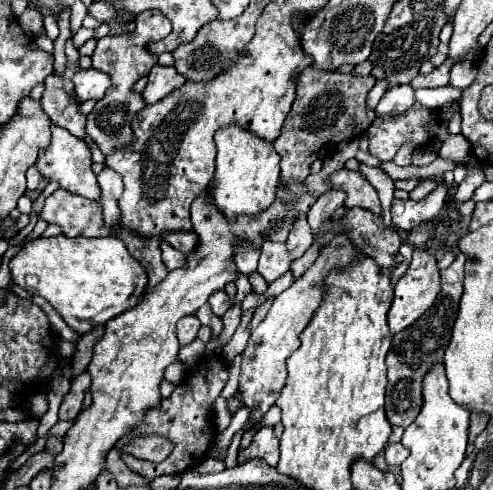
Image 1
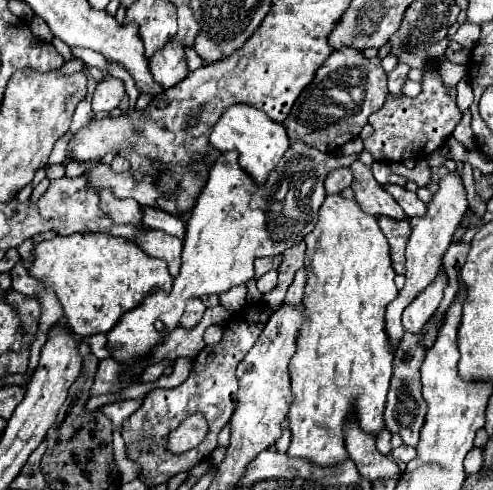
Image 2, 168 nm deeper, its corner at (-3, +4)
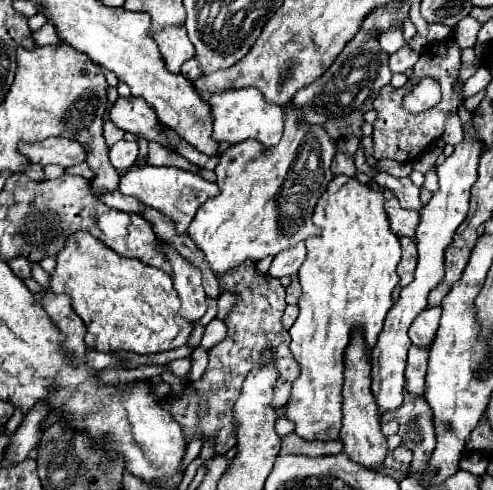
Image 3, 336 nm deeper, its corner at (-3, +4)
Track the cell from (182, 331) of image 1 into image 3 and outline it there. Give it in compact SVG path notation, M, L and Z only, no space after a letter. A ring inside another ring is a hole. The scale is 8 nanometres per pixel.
M164 243L164 251L172 263L174 287L182 301L180 315L186 321L196 323L206 313L206 293L200 285L200 271L198 271L198 267L188 263L182 255L178 255L172 245Z

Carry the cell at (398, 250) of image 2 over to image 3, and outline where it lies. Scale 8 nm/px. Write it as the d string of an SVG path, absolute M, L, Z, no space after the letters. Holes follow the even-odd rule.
M398 237L402 245L402 259L398 263L398 275L400 275L400 285L406 287L414 279L414 269L416 269L416 241L412 237Z

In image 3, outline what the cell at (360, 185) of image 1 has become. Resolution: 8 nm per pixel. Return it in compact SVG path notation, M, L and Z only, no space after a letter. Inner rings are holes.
M374 181L370 183L372 189L378 189L386 195L386 201L384 201L384 211L388 215L388 221L390 221L390 229L396 233L396 235L408 235L408 237L414 237L414 229L418 225L418 211L406 211L398 205L398 199L386 189L380 189Z

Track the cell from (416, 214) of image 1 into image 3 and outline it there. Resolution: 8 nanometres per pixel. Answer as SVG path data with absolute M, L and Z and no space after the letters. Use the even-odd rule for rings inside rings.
M376 173L376 183L380 187L386 187L390 189L396 199L400 201L400 207L402 209L416 209L420 211L422 209L422 201L420 201L420 189L406 177L406 179L398 179L398 177L392 177L388 173Z

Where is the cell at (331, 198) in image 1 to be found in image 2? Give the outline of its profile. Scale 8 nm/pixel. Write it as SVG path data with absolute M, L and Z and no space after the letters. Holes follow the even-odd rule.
M338 167L334 171L328 173L328 179L326 179L326 191L328 195L330 193L340 193L342 189L350 187L352 183L352 171L350 167Z

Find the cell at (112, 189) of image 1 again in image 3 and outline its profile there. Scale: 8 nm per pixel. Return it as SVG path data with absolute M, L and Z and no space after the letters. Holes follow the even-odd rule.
M118 141L112 149L110 149L110 163L118 169L118 171L124 171L128 167L134 165L138 157L138 145L132 141Z

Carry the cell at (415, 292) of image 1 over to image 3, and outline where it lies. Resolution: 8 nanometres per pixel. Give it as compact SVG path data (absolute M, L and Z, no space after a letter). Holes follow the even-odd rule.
M440 305L438 307L426 307L420 311L420 315L414 319L414 323L408 329L408 335L414 345L430 345L434 341L436 329L440 323Z

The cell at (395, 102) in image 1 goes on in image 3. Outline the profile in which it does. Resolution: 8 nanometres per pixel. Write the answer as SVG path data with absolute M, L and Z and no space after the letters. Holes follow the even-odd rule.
M402 47L396 53L390 55L390 71L392 73L406 73L408 69L412 69L418 61L418 53Z

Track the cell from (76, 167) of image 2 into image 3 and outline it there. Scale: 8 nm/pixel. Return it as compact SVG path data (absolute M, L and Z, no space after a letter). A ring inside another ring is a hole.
M105 121L103 126L103 135L105 142L110 148L117 141L123 138L125 131L114 125L111 121Z

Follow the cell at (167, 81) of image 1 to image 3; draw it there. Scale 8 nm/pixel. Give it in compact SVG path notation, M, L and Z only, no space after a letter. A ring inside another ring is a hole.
M164 27L154 35L154 41L158 43L158 49L164 57L166 69L170 73L180 73L180 67L184 61L194 57L194 45L190 43L186 35L186 27Z

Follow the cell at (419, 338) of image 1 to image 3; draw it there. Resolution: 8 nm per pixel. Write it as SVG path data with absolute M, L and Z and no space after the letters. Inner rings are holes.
M404 391L404 403L394 409L386 411L380 417L382 423L388 421L398 421L400 431L398 435L402 437L402 445L406 445L412 453L412 473L422 471L426 459L434 451L436 439L434 439L434 423L432 423L432 409L424 401L424 397L418 397L410 391Z

